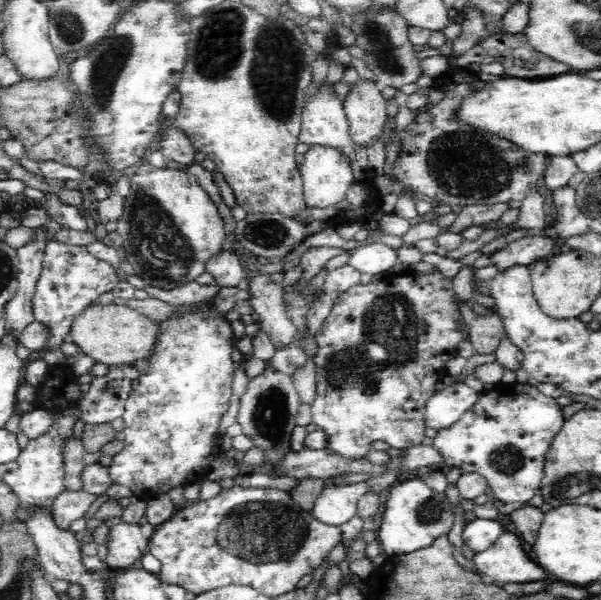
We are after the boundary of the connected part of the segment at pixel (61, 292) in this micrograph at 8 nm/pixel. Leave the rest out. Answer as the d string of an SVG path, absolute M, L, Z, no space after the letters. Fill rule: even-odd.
M53 229L45 234L45 251L42 272L36 284L33 298L33 314L36 322L42 322L49 331L45 348L37 360L44 360L48 351L57 350L70 333L71 325L88 305L99 301L101 294L110 292L120 283L116 270L108 262L94 257L86 246L70 245L54 239Z

